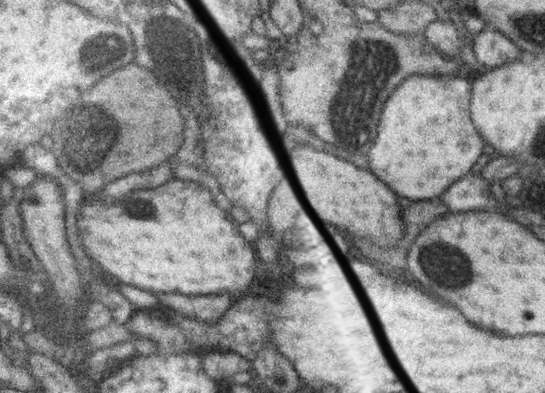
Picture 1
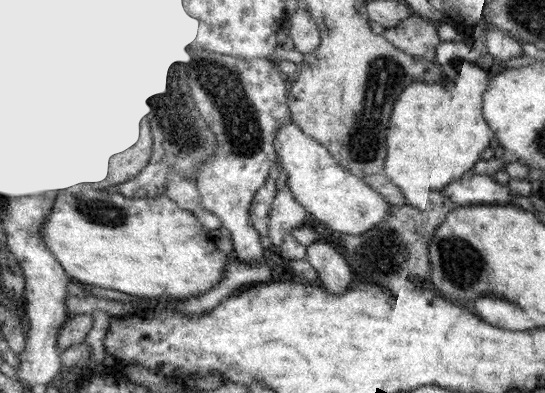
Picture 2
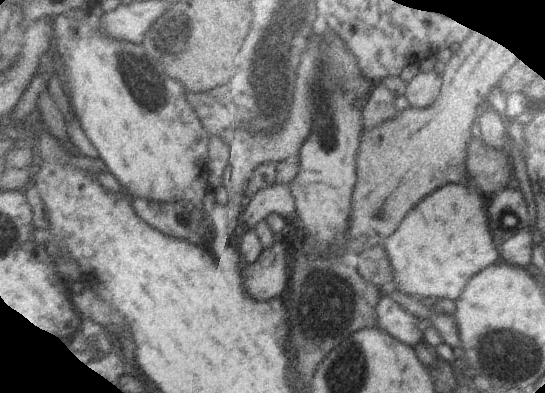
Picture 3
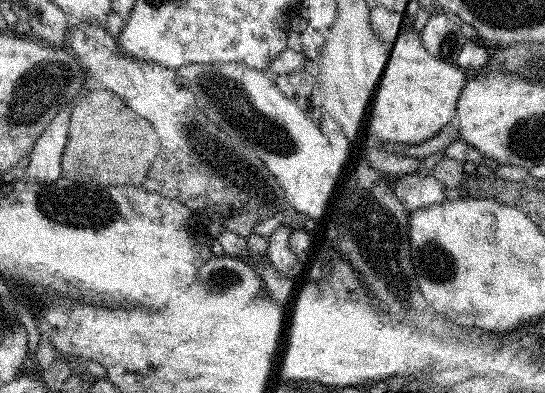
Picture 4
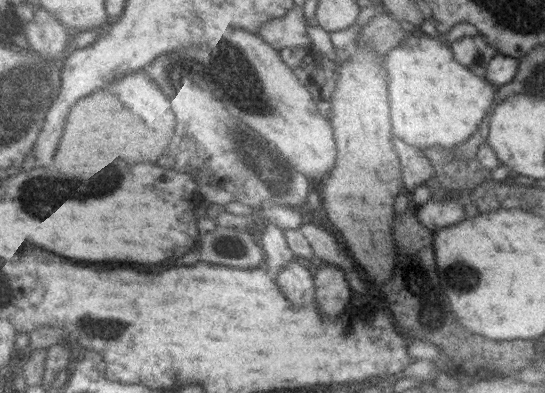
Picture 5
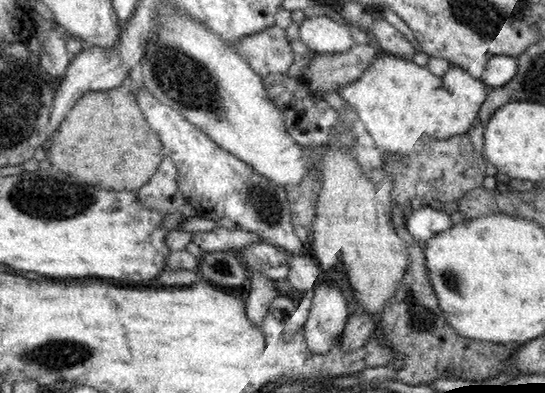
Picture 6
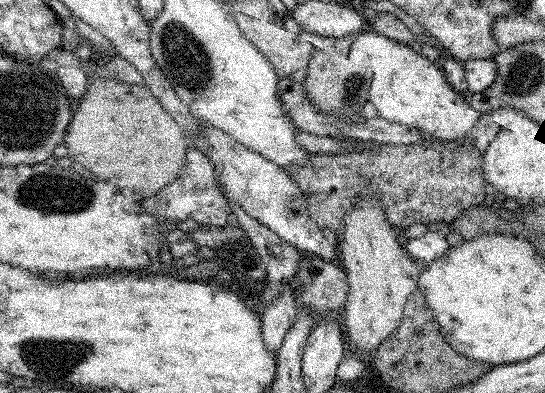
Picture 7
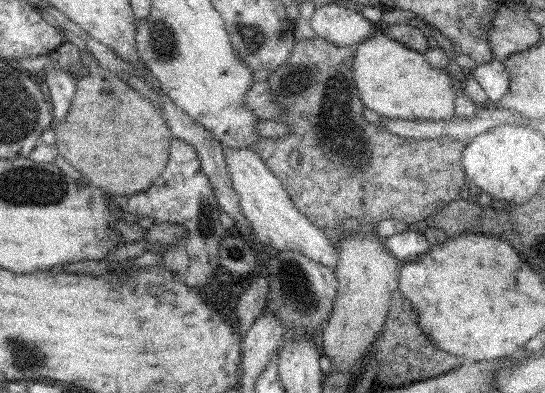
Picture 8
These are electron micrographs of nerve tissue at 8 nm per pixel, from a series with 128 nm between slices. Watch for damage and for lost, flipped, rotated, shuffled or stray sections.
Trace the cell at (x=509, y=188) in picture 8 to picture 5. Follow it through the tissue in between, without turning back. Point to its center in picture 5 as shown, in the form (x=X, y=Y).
(x=535, y=137)

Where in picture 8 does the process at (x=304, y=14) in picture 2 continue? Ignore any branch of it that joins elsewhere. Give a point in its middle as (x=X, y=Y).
(x=334, y=22)

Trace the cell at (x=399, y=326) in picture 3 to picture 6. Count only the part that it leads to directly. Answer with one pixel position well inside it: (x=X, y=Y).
(x=426, y=222)

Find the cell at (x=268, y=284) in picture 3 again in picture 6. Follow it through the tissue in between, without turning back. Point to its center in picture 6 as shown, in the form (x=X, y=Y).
(x=322, y=331)

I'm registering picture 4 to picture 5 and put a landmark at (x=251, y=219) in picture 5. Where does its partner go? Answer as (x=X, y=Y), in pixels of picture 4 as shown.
(x=251, y=249)

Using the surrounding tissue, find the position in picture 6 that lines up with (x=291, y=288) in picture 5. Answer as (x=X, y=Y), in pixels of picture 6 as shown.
(x=275, y=311)

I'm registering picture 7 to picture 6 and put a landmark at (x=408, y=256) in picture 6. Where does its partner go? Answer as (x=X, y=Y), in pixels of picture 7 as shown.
(x=414, y=273)

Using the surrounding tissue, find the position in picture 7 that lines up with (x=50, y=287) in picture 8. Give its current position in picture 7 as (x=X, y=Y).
(x=63, y=293)

